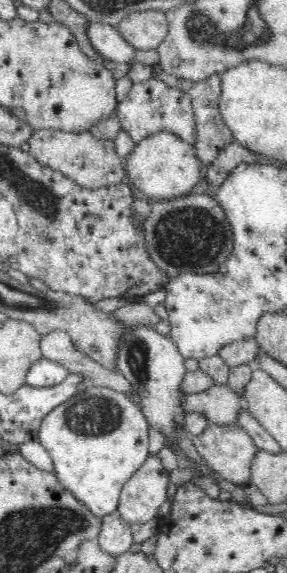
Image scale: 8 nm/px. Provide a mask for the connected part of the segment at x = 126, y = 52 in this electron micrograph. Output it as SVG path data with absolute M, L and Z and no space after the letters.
M89 22L87 36L100 58L119 64L134 61L136 50L117 32L115 25Z

